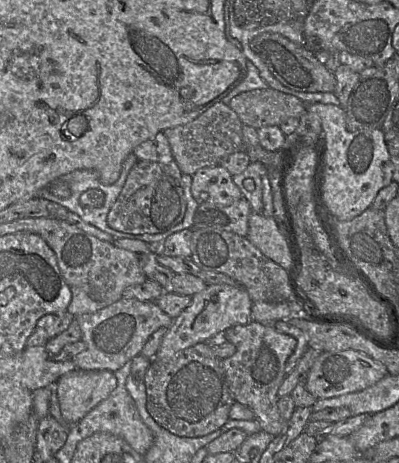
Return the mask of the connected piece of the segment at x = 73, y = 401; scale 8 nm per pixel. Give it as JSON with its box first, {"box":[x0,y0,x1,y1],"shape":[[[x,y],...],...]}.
{"box":[56,370,117,426],"shape":[[[75,370],[56,382],[62,418],[69,426],[78,423],[116,388],[117,380],[108,370]]]}

